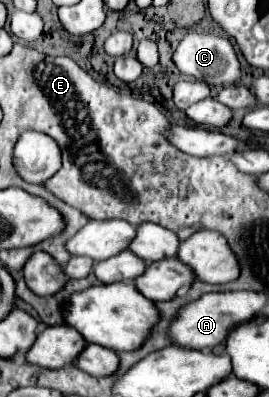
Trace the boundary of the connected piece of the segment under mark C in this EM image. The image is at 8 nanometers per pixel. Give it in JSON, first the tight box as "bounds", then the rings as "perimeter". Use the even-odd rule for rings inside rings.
{"bounds":[174,32,240,86],"perimeter":[[[188,32],[184,36],[184,40],[180,42],[180,46],[174,52],[174,62],[178,66],[178,70],[186,76],[192,76],[196,80],[202,80],[210,86],[228,86],[228,84],[236,84],[240,78],[240,62],[238,56],[232,48],[232,44],[222,38],[222,36],[214,36],[214,34],[198,34],[198,32]]]}

